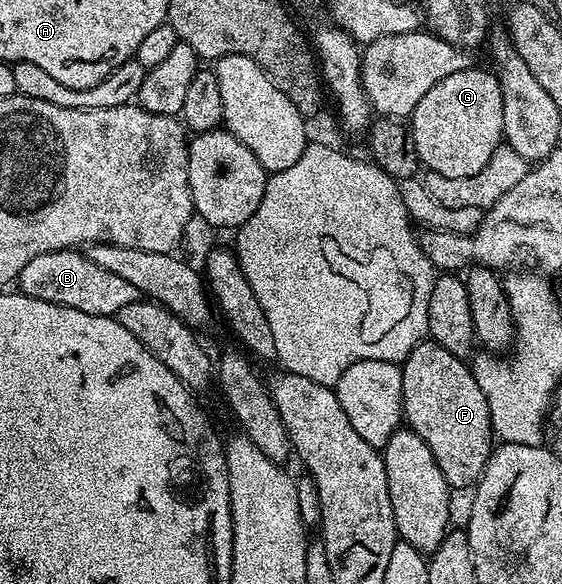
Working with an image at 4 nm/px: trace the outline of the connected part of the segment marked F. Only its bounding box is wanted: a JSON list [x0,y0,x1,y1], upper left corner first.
[400,339,495,490]

